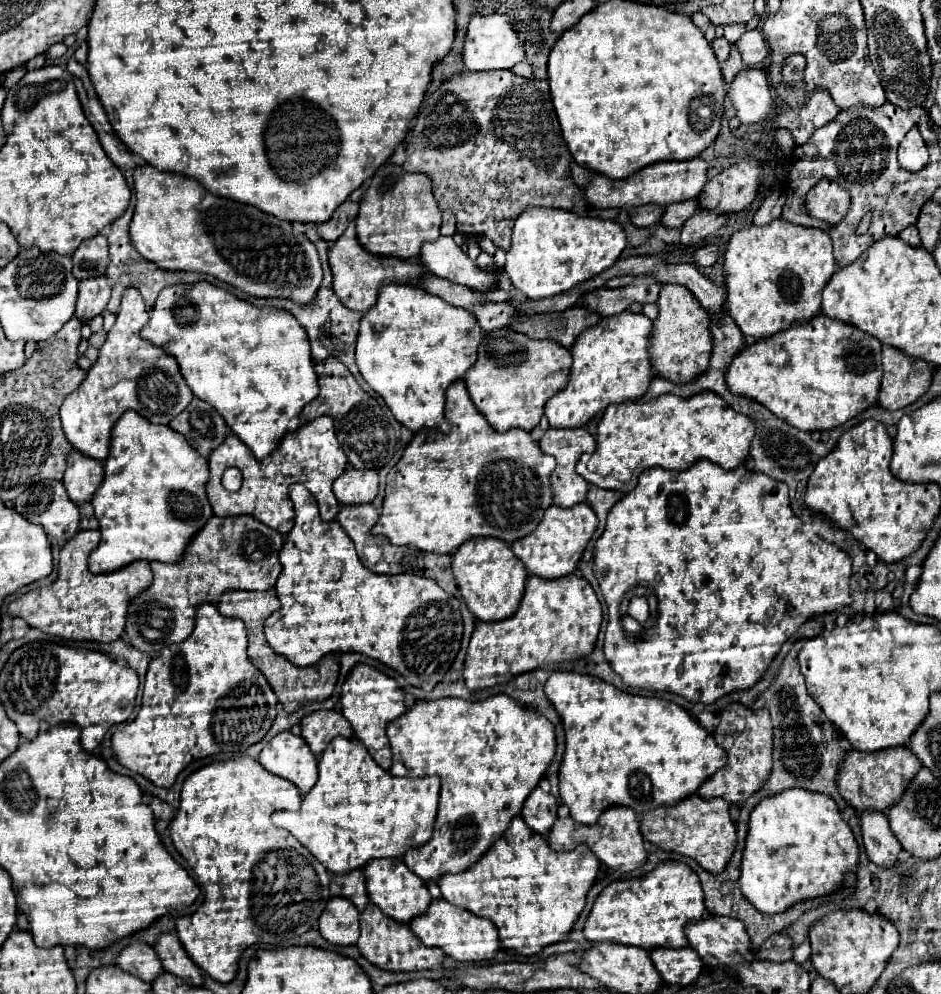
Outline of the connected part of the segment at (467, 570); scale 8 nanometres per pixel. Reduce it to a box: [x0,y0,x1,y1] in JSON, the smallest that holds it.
[452,538,528,622]

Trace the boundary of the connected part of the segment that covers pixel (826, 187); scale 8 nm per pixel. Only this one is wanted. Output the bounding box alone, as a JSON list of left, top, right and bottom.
[806,178,850,226]

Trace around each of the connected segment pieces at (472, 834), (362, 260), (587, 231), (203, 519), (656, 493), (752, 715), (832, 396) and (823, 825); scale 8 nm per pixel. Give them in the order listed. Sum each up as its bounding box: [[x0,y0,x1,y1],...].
[[388,694,556,882],[330,222,428,312],[506,208,626,300],[90,410,212,574],[594,460,852,704],[698,702,774,804],[726,314,880,432],[740,790,858,914]]

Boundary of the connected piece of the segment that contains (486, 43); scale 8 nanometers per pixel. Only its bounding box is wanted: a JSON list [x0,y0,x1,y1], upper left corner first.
[464,14,526,70]

